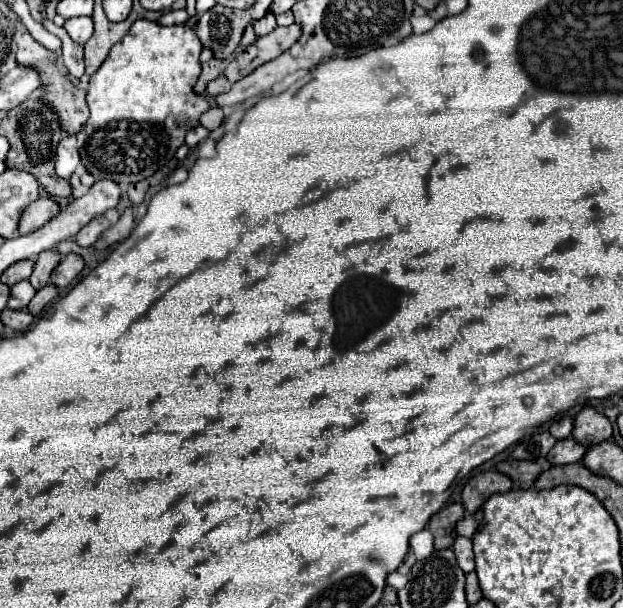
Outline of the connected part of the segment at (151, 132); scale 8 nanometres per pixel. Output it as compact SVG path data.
M137 20L129 34L117 42L105 64L89 80L87 104L91 116L81 134L81 164L87 168L95 180L113 180L117 184L133 184L153 176L163 168L175 150L185 144L185 136L191 128L199 124L199 116L209 110L207 98L197 98L193 86L201 74L201 54L203 46L193 28L185 26L159 26L151 20Z

